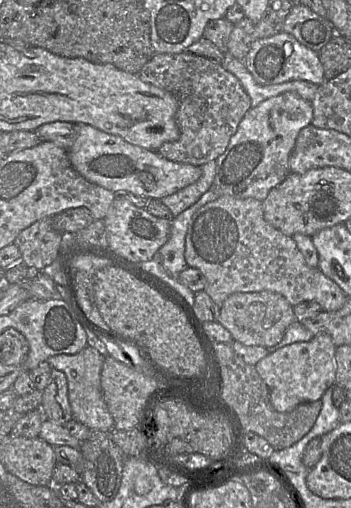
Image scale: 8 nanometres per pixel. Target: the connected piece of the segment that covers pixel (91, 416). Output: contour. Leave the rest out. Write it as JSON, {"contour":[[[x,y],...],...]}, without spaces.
{"contour":[[[86,346],[78,353],[59,354],[47,359],[53,369],[62,371],[66,375],[72,418],[83,423],[90,430],[110,431],[114,428],[114,420],[101,392],[100,375],[104,358],[95,348]]]}

